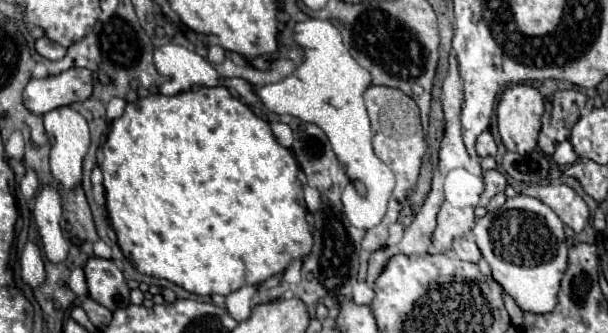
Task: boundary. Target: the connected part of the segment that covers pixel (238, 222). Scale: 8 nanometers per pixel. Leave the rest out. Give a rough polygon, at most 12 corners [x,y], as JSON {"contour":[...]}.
{"contour":[[225,87],[101,149],[139,273],[201,297],[313,247],[299,167]]}

